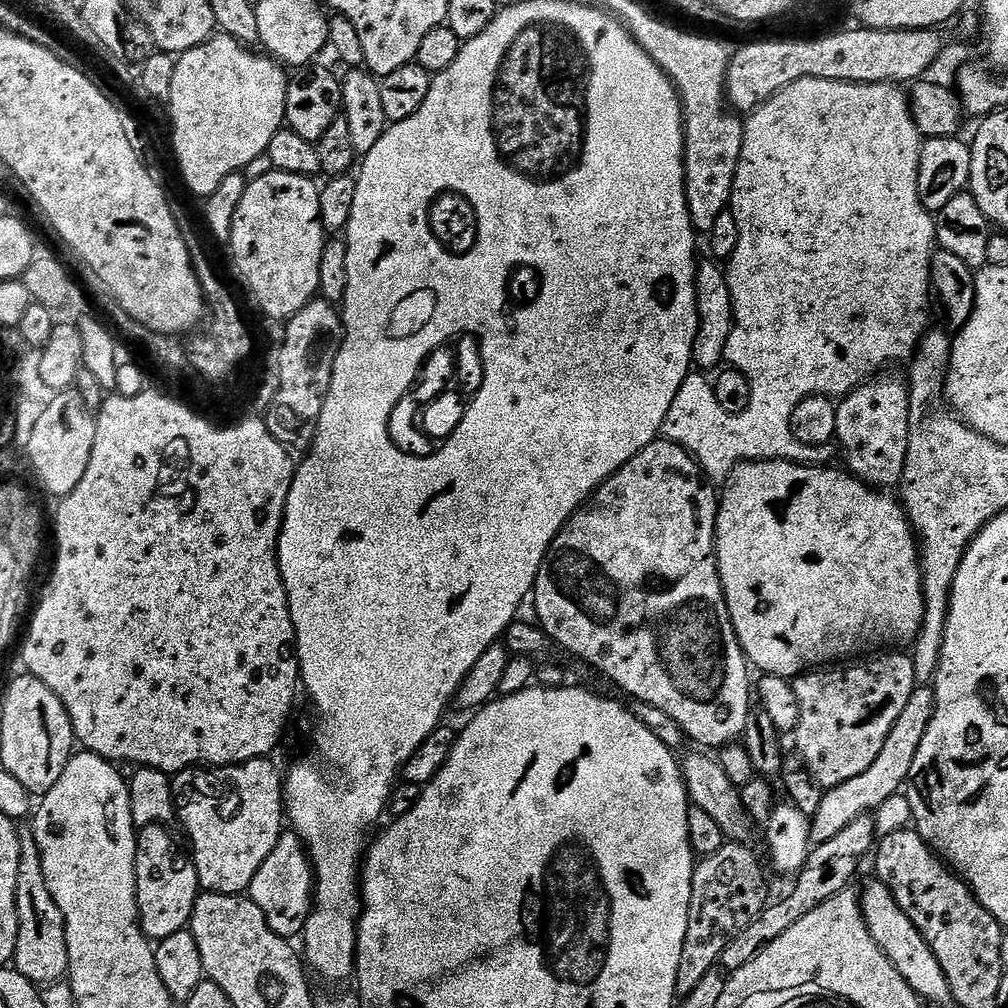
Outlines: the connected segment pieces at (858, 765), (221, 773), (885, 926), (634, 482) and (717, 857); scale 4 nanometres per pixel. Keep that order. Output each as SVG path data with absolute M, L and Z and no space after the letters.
M881 653L867 659L870 661L860 666L846 670L838 670L839 668L812 670L793 681L792 689L797 695L799 706L799 724L796 727L794 739L799 748L797 748L799 755L819 787L826 790L834 788L854 776L860 776L872 766L896 720L918 687L911 655L890 653Z
M268 758L244 764L197 766L175 773L176 820L184 823L201 889L227 896L247 893L286 824L282 772Z
M869 878L864 884L864 889L859 889L860 909L866 922L866 930L870 930L870 938L878 942L878 950L886 954L886 958L906 978L910 990L920 997L921 1001L932 1004L953 1003L950 982L946 982L946 974L942 974L942 966L938 966L938 958L934 958L934 950L918 934L918 926L906 918L906 910L898 906L896 896L885 886L883 882L875 878Z
M657 438L650 446L642 449L629 464L619 468L605 484L601 484L587 503L569 518L564 528L556 535L540 567L534 589L534 601L536 600L536 616L540 619L536 619L539 627L555 643L557 640L570 655L577 656L582 663L589 664L596 672L601 672L610 683L617 684L626 695L633 696L633 701L657 707L670 718L674 718L685 737L696 743L693 745L704 750L719 750L735 745L743 737L748 710L754 704L754 688L753 685L752 688L748 685L750 661L744 655L740 639L736 637L728 613L728 603L724 597L724 587L720 581L720 571L716 565L718 496L708 487L710 487L709 481L702 475L699 464L686 449L671 444L669 440Z
M726 842L722 846L722 850L715 851L714 854L703 857L692 869L692 889L690 890L690 914L686 922L686 942L682 942L682 958L678 962L678 978L676 979L677 997L683 998L690 994L690 990L694 990L694 986L698 986L698 982L702 982L702 977L710 970L710 966L714 966L714 962L718 962L718 958L722 955L722 950L726 950L726 946L730 946L730 942L734 938L738 938L738 934L742 934L742 930L746 930L746 926L750 926L750 922L754 922L760 916L760 911L769 903L768 884L764 881L764 872L760 869L760 860L754 853L748 849L749 845L744 842Z

